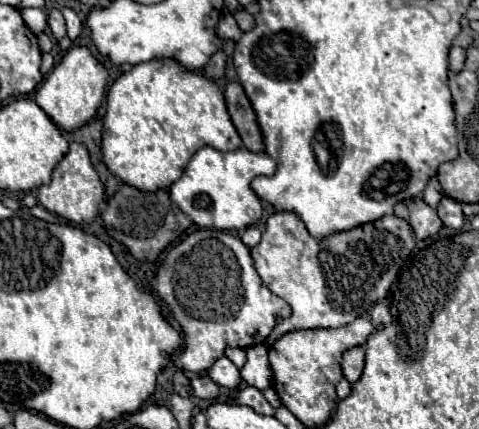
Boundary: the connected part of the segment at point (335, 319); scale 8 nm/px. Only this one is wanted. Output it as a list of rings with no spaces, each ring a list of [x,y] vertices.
[[[274,212],[266,222],[260,244],[250,248],[250,252],[262,282],[272,294],[290,304],[292,316],[276,324],[266,338],[266,346],[272,346],[286,332],[302,328],[340,328],[368,314],[376,302],[388,296],[414,244],[410,224],[392,214],[318,240],[310,236],[296,212]]]

